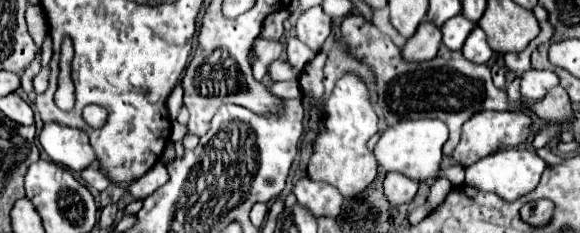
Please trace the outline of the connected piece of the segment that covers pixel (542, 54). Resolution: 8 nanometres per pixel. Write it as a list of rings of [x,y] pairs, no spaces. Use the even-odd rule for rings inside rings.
[[[542,44],[542,46],[532,54],[532,68],[536,68],[536,70],[540,70],[540,68],[550,68],[550,70],[554,70],[554,66],[552,66],[550,60],[548,60],[548,46],[546,46],[546,44]]]

